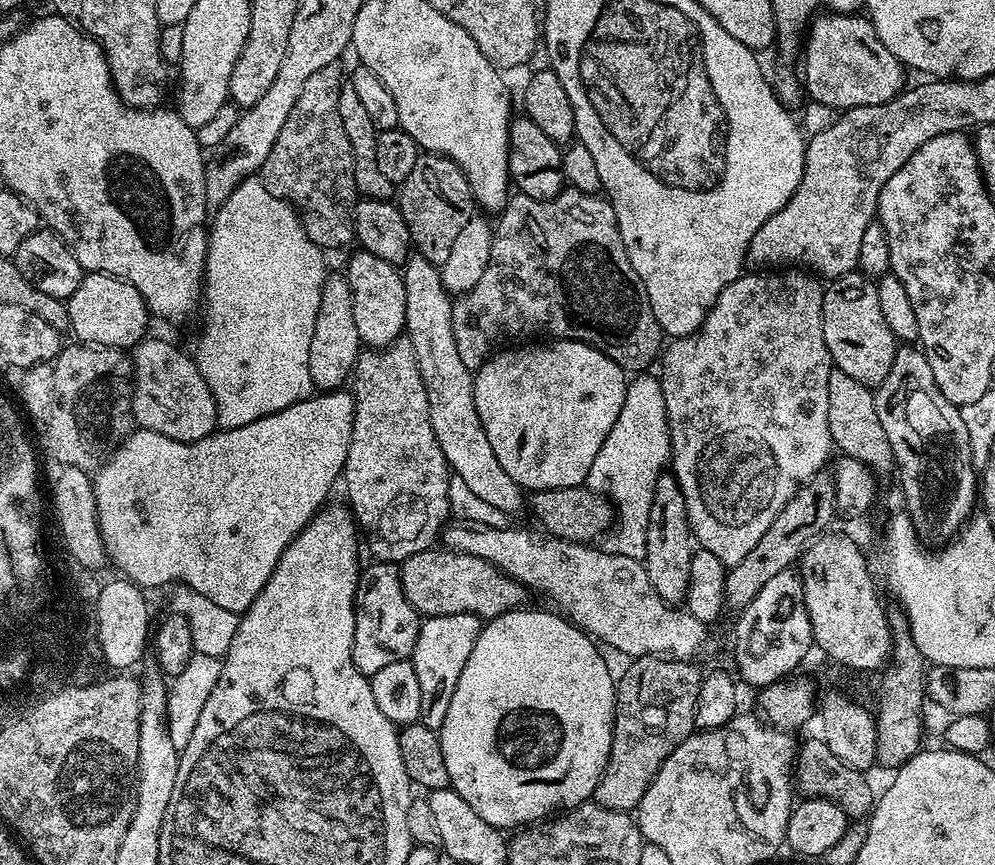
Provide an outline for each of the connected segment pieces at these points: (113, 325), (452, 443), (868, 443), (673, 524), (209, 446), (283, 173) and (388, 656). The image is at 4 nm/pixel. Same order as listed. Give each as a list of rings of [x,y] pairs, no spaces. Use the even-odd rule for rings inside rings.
[[[89,272],[81,280],[78,290],[68,297],[66,305],[69,329],[77,341],[131,350],[145,339],[150,313],[142,294],[138,294],[127,280],[119,280],[107,272]]]
[[[416,254],[403,265],[402,275],[406,286],[406,322],[404,330],[406,338],[414,346],[414,358],[418,358],[418,370],[422,374],[422,382],[426,386],[426,402],[430,410],[430,426],[434,426],[434,438],[438,438],[438,446],[442,446],[442,454],[446,458],[449,469],[458,478],[466,482],[468,489],[476,497],[482,498],[490,505],[496,506],[507,514],[514,514],[526,504],[526,496],[520,485],[515,484],[502,470],[498,458],[494,458],[494,450],[490,450],[490,442],[484,433],[482,422],[478,418],[478,410],[474,406],[473,369],[462,363],[458,358],[458,346],[454,342],[452,329],[453,297],[444,288],[440,277],[440,269],[431,264],[423,256]]]
[[[833,367],[826,394],[833,445],[843,455],[861,460],[877,477],[883,478],[888,471],[893,471],[896,459],[890,450],[890,438],[886,438],[886,430],[882,430],[882,421],[878,418],[873,389],[858,382],[858,378],[850,378],[850,374],[846,374],[841,368]]]
[[[671,474],[660,476],[654,490],[654,502],[650,506],[648,515],[642,563],[650,578],[650,586],[654,586],[654,590],[658,590],[658,594],[670,605],[680,606],[688,599],[693,551],[694,537],[686,514],[686,502],[680,483]]]
[[[328,390],[323,394],[307,396],[302,402],[294,402],[294,406],[286,406],[286,410],[278,410],[278,414],[270,414],[266,418],[258,418],[258,422],[250,422],[246,426],[226,428],[211,432],[198,442],[178,442],[174,438],[166,438],[166,434],[158,434],[154,430],[137,427],[128,435],[120,447],[100,465],[91,481],[96,499],[96,525],[100,527],[100,537],[104,543],[104,551],[109,561],[113,560],[121,568],[123,575],[131,580],[137,588],[164,588],[177,580],[180,584],[189,584],[191,591],[205,598],[210,598],[215,605],[222,606],[237,614],[243,612],[258,598],[262,586],[274,574],[278,566],[278,558],[294,542],[294,538],[316,517],[317,512],[325,507],[332,487],[337,487],[344,471],[346,454],[352,437],[354,426],[354,410],[356,402],[351,391]]]
[[[339,63],[322,66],[314,74],[310,74],[310,82],[304,93],[298,98],[296,105],[290,110],[286,124],[274,142],[274,148],[260,167],[258,178],[274,194],[274,198],[282,198],[296,209],[300,224],[306,230],[310,242],[317,244],[321,250],[328,248],[344,248],[353,243],[354,210],[358,193],[354,182],[354,158],[350,150],[350,138],[346,138],[346,130],[342,130],[342,118],[338,114],[338,94],[345,87],[346,76],[340,73]]]
[[[372,562],[360,574],[356,591],[356,621],[354,622],[354,666],[371,678],[375,672],[390,666],[390,662],[411,657],[420,633],[422,617],[410,606],[402,590],[400,570],[392,562]]]

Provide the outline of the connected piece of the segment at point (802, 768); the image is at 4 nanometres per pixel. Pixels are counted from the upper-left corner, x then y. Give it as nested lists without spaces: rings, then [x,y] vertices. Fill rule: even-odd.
[[[822,738],[808,740],[805,744],[803,741],[799,745],[794,765],[794,784],[799,795],[804,798],[829,800],[848,815],[849,821],[863,821],[874,807],[872,784],[866,777],[868,776],[863,771],[850,767],[838,758]]]

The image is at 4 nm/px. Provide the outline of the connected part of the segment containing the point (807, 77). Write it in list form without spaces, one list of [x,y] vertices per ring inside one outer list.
[[[828,12],[817,15],[809,24],[802,44],[802,64],[803,60],[802,88],[807,99],[825,103],[832,110],[878,106],[890,102],[906,88],[904,65],[882,46],[878,30],[874,30],[864,14]]]

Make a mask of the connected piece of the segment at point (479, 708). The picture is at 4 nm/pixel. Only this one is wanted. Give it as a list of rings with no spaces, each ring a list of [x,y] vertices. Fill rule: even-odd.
[[[513,610],[495,616],[494,619],[487,621],[481,627],[478,634],[478,642],[474,642],[474,650],[470,650],[470,658],[466,658],[466,666],[462,666],[462,674],[458,678],[458,686],[454,686],[454,698],[450,698],[450,711],[446,714],[446,722],[442,722],[442,726],[438,730],[440,738],[440,745],[442,746],[442,754],[446,758],[446,774],[448,775],[448,783],[453,792],[457,796],[466,798],[466,802],[470,802],[470,810],[474,810],[474,814],[478,814],[478,818],[482,818],[486,822],[490,822],[495,828],[501,830],[519,829],[521,826],[531,826],[545,818],[551,817],[553,814],[559,813],[561,810],[570,808],[577,808],[579,804],[589,803],[595,797],[596,787],[602,778],[602,774],[608,765],[608,759],[612,753],[612,735],[614,734],[614,722],[616,721],[616,685],[617,681],[612,680],[612,672],[608,669],[608,664],[604,661],[604,656],[599,652],[601,649],[598,647],[597,641],[582,629],[576,627],[571,620],[565,618],[563,615],[552,612],[524,612],[525,610]]]

